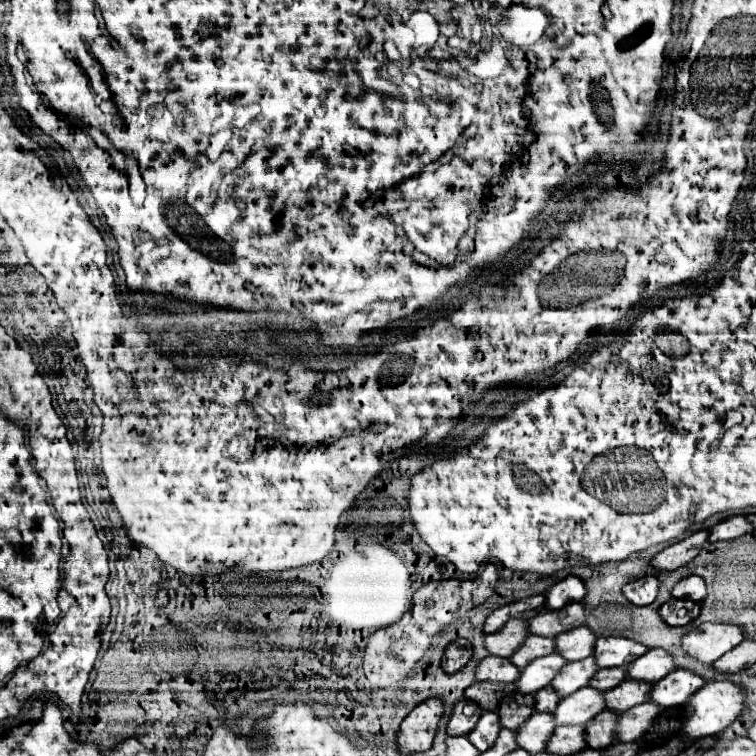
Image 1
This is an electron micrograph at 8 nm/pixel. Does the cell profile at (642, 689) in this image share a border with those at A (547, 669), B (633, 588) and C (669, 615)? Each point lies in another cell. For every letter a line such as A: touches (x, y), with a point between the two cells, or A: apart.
A: apart
B: apart
C: apart

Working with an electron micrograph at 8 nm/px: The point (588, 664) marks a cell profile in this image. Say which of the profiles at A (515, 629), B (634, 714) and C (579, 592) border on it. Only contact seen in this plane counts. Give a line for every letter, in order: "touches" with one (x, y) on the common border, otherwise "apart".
A: apart
B: apart
C: apart

